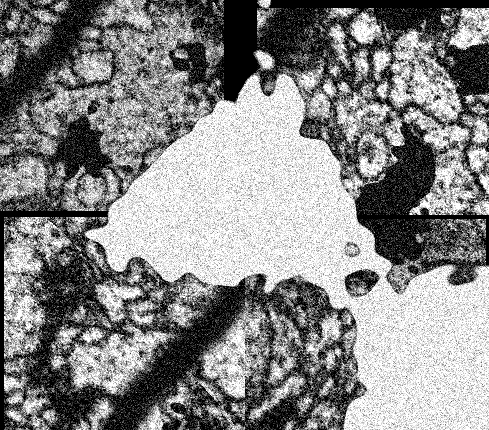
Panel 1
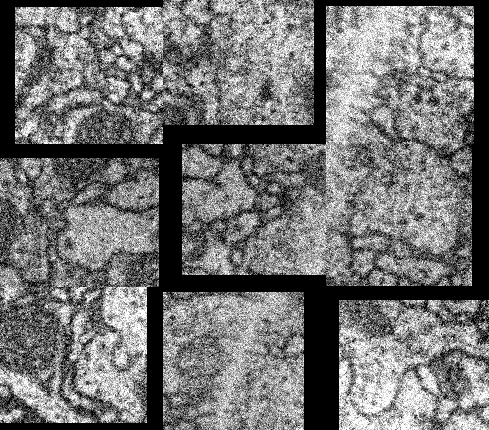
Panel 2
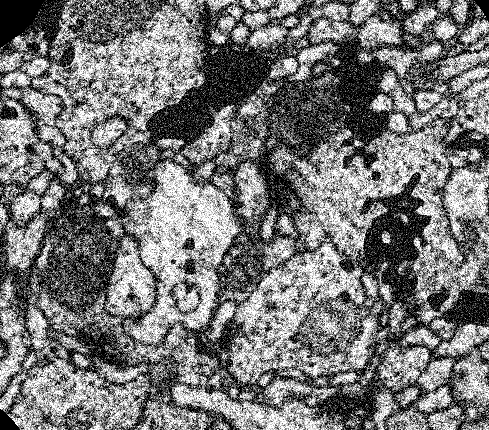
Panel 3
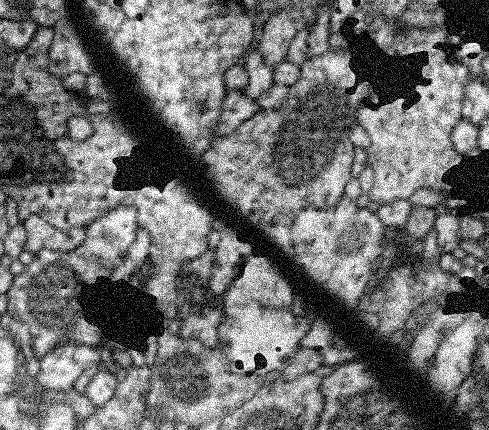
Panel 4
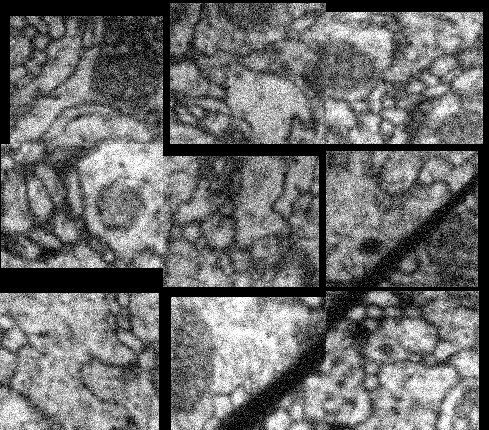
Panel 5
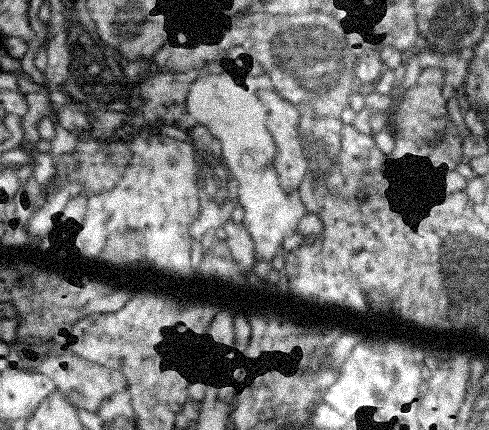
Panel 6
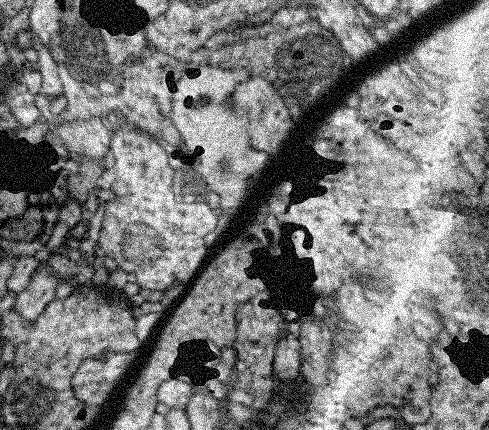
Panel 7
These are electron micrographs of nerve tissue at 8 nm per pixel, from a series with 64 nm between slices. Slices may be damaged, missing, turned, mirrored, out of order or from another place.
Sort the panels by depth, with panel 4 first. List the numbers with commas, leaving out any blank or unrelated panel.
4, 5, 2, 6, 7, 1, 3

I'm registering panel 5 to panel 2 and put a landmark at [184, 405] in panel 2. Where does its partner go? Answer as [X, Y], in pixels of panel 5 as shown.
[62, 180]

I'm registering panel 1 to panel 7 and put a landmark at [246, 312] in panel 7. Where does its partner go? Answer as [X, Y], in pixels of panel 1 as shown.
[212, 85]

